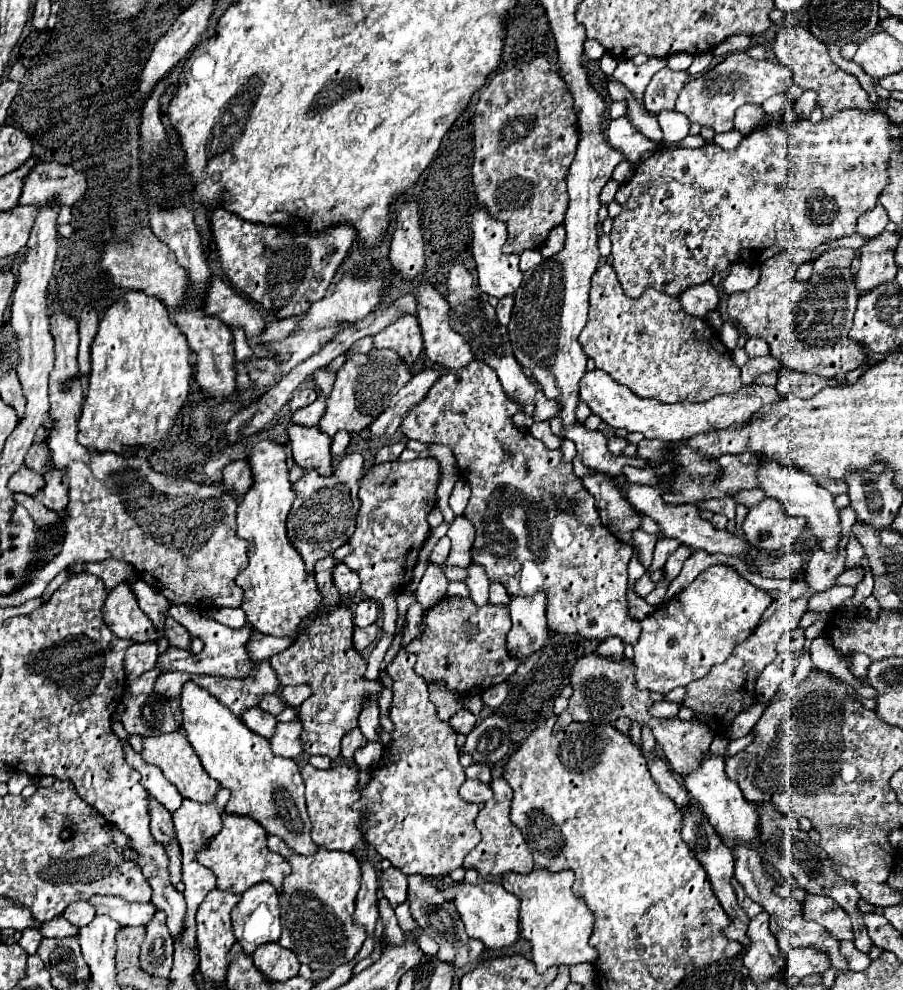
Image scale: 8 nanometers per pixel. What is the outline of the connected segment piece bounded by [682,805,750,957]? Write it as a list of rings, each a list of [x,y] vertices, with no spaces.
[[[690,805],[690,809],[684,811],[682,839],[686,839],[686,843],[690,845],[690,849],[694,851],[694,855],[696,855],[698,861],[702,863],[702,867],[706,869],[708,879],[710,879],[710,883],[712,883],[712,889],[714,889],[714,893],[716,893],[722,909],[730,915],[730,921],[732,921],[732,923],[730,923],[722,933],[724,933],[728,939],[734,939],[734,941],[738,941],[738,943],[742,945],[742,951],[736,955],[736,957],[742,957],[742,955],[748,951],[748,947],[750,947],[750,939],[746,937],[746,927],[748,927],[750,919],[748,919],[746,911],[736,903],[736,895],[734,895],[734,889],[732,889],[732,885],[730,885],[730,879],[732,879],[732,875],[734,875],[734,857],[732,857],[732,851],[720,841],[718,833],[710,827],[706,815],[704,815],[696,805]]]

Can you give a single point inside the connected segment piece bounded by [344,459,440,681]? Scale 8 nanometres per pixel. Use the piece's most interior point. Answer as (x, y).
(395, 498)

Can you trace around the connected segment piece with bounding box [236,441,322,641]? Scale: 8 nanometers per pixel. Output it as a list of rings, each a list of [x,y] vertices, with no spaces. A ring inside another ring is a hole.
[[[262,441],[262,443],[256,443],[256,447],[252,449],[250,465],[254,471],[254,485],[244,495],[244,501],[238,505],[238,515],[236,515],[238,537],[248,541],[248,559],[250,559],[248,567],[244,571],[240,571],[240,575],[236,577],[236,585],[242,587],[242,591],[244,591],[240,609],[246,613],[246,621],[260,633],[274,635],[274,637],[290,637],[292,641],[296,641],[306,631],[304,627],[300,627],[302,621],[316,611],[316,607],[322,601],[322,593],[316,587],[314,573],[308,573],[304,569],[302,557],[292,549],[292,545],[286,537],[286,515],[296,499],[296,495],[292,491],[292,483],[288,479],[286,453],[280,445],[276,445],[272,441]]]

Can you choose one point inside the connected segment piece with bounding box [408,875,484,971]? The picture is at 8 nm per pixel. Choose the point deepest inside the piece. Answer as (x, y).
(432, 909)

